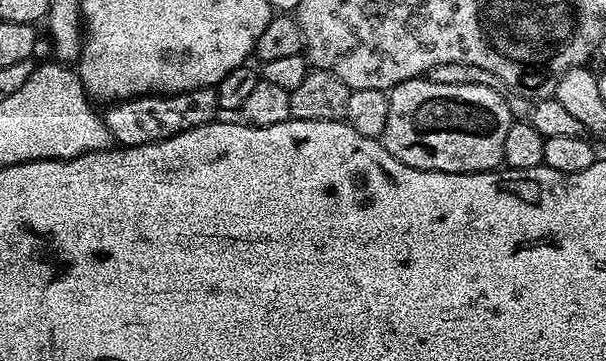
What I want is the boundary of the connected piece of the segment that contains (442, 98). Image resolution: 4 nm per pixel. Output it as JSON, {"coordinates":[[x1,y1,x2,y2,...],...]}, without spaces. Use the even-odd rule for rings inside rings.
{"coordinates":[[422,76,412,78,406,82,400,82,398,86,388,91,389,107,387,108,387,128,383,135,383,145,403,164,407,164,416,170,434,170,444,174,484,174,493,172,502,165,503,162,503,140,507,137,507,128,515,120,509,105,505,103,504,94,495,92,491,88,483,88,479,84,435,84,429,81,428,77]]}

